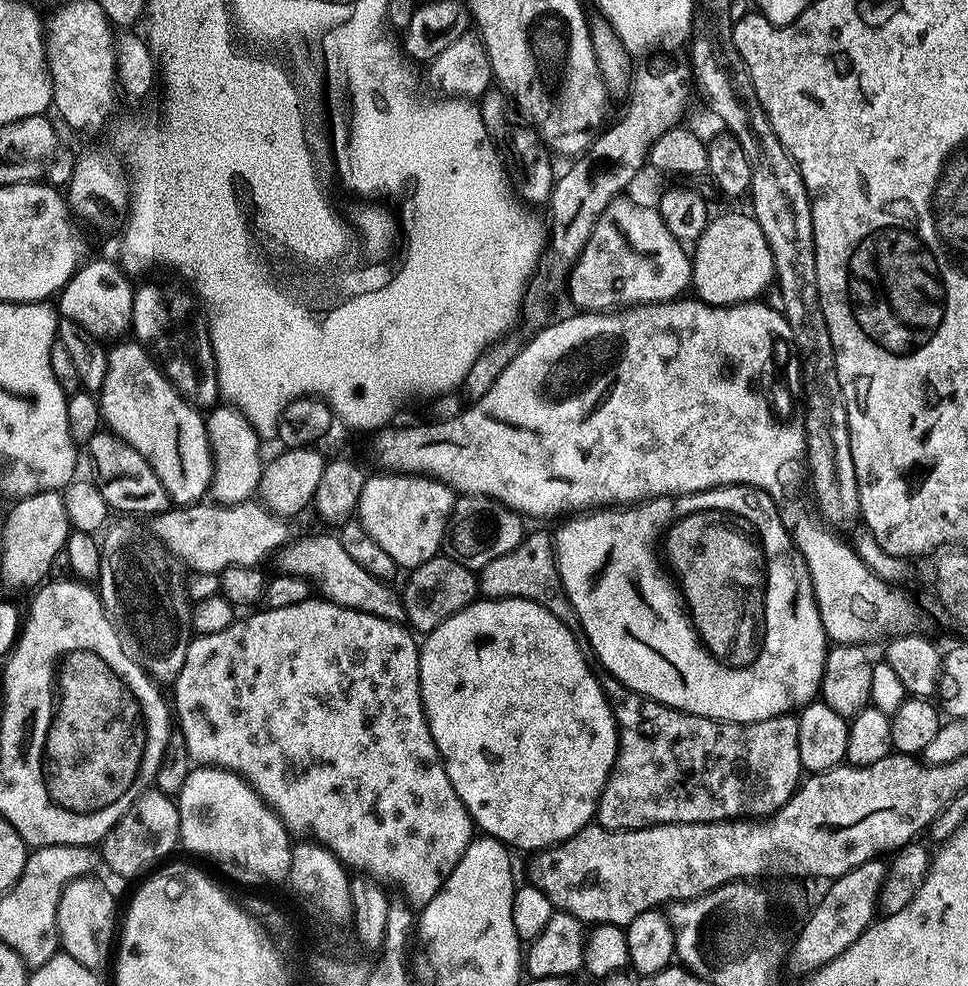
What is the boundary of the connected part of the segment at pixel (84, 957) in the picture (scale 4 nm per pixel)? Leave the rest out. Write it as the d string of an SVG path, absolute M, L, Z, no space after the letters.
M95 875L77 876L70 881L62 890L62 898L58 902L58 918L56 925L60 931L60 948L67 956L74 958L74 962L82 962L82 966L93 970L100 970L104 963L109 963L108 943L113 943L114 929L118 924L118 912L116 916L116 900L112 897L112 892L100 880L95 880Z

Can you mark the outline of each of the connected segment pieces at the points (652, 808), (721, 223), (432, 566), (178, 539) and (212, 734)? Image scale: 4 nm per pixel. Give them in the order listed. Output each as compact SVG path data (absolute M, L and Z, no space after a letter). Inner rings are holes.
M605 675L602 680L604 695L614 705L617 717L636 716L636 728L628 728L619 733L616 746L616 761L608 775L606 786L600 795L600 804L596 807L595 819L602 828L614 828L627 830L629 828L651 828L654 824L718 824L725 820L737 818L767 818L773 812L790 799L802 780L802 769L800 767L800 755L798 754L798 726L797 717L789 714L787 716L775 716L769 720L763 720L757 724L725 724L719 720L711 720L705 716L695 716L689 712L679 712L677 708L671 708L665 704L653 703L653 701L636 695L625 686L619 684L614 677Z
M747 211L713 215L702 234L694 242L691 291L695 299L707 304L742 304L755 301L767 284L773 283L776 267L772 251L762 234L762 226Z
M437 554L422 562L422 566L411 569L407 576L408 581L404 584L404 590L402 588L406 620L420 634L427 634L442 626L446 618L458 614L458 610L471 604L478 596L477 573L447 554Z
M255 499L241 504L197 502L173 506L151 517L151 535L160 541L173 560L185 569L219 574L230 566L260 566L264 558L279 549L289 539L283 519L273 516ZM288 536L288 537L287 537ZM184 564L185 565L184 565Z
M309 598L298 602L298 606L265 607L263 611L245 620L233 620L230 626L226 626L226 630L218 630L218 634L196 636L188 644L186 662L182 662L182 670L174 681L174 720L186 738L190 760L200 766L225 768L227 772L239 773L245 783L279 816L289 833L296 835L297 832L300 835L297 837L307 838L321 844L323 848L329 848L349 870L357 868L373 881L393 884L405 896L403 899L409 909L425 908L430 898L438 894L454 866L458 866L462 854L466 854L466 846L474 839L474 825L462 798L458 798L454 786L450 786L450 778L438 754L438 746L434 746L428 720L424 716L420 697L420 649L418 640L415 640L417 637L403 623L336 605L323 598Z

